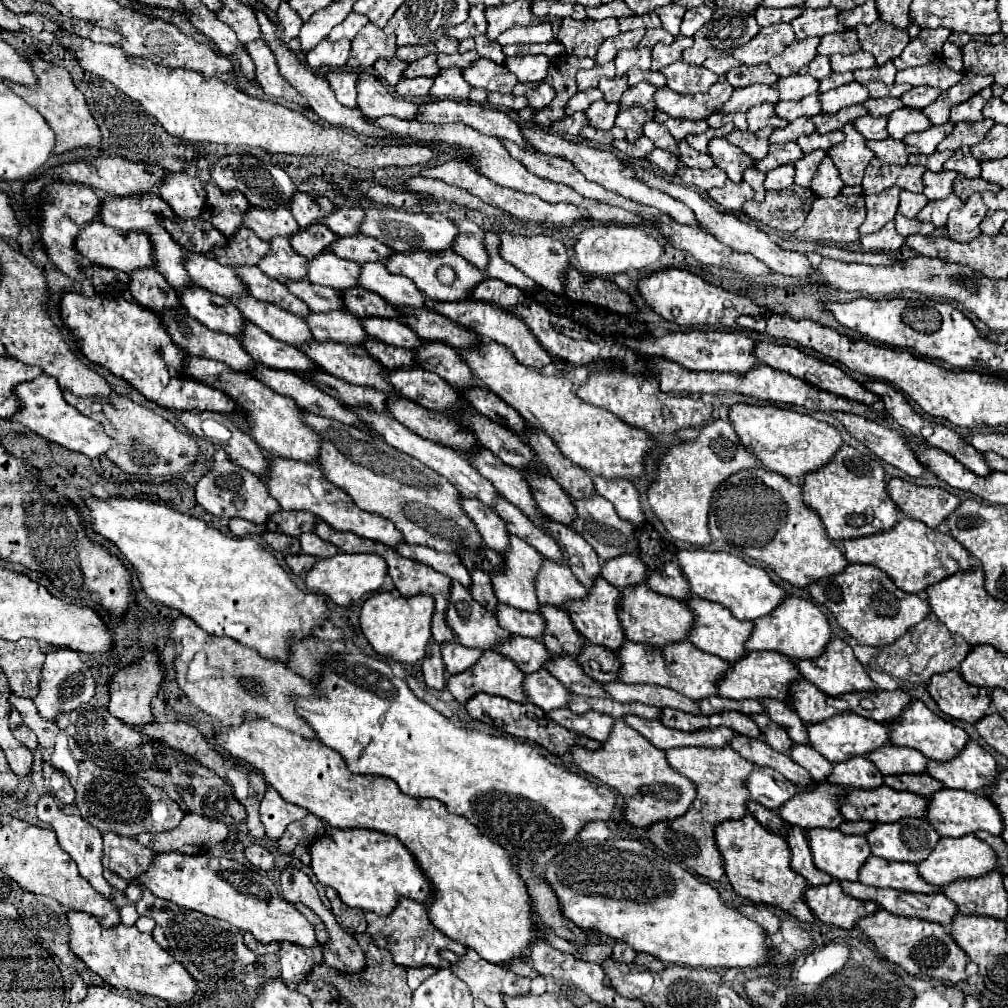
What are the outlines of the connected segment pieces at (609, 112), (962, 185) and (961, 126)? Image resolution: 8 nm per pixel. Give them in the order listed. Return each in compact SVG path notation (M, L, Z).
M596 101L586 109L586 117L590 121L590 127L608 131L614 127L614 119L618 113L618 103L606 103L606 101Z
M958 175L956 181L954 181L954 195L958 195L962 201L966 201L972 193L984 193L984 191L998 193L1000 187L994 185L994 183L982 181L982 177L978 177L978 179L966 179L966 177Z
M990 119L976 121L976 123L972 123L972 121L956 123L952 133L944 137L944 141L936 147L936 151L946 151L946 149L956 151L956 149L960 149L964 145L968 145L968 147L978 145L986 137L986 133L990 131L992 125L994 125L994 121L990 121Z

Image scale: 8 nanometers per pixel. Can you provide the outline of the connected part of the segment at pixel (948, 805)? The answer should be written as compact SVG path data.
M942 789L930 797L930 807L928 807L926 817L930 823L936 825L940 835L948 835L948 837L962 837L962 835L976 833L976 831L990 831L994 835L1000 835L1004 831L1004 821L1002 821L998 807L994 807L994 803L990 799L986 799L986 795L982 795L982 793L974 795L970 791Z

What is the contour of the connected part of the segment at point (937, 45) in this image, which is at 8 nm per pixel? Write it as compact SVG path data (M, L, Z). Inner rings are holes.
M922 29L916 39L912 39L900 57L896 57L892 63L896 69L908 69L916 65L926 65L938 57L942 57L942 45L948 39L952 31L950 29Z

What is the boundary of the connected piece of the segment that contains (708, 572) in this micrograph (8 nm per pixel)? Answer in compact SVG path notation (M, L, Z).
M692 549L692 551L680 551L678 561L680 561L682 573L686 575L690 583L692 593L696 597L724 605L726 609L732 611L736 619L754 621L758 617L766 617L786 599L786 591L770 579L766 569L758 565L748 565L746 561L730 553Z

